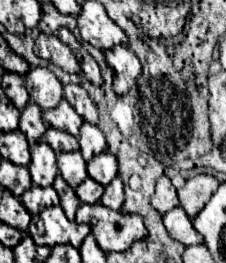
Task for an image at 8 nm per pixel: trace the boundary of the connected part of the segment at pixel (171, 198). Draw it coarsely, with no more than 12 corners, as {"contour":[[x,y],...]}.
{"contour":[[168,176],[156,182],[152,206],[166,214],[180,204]]}

